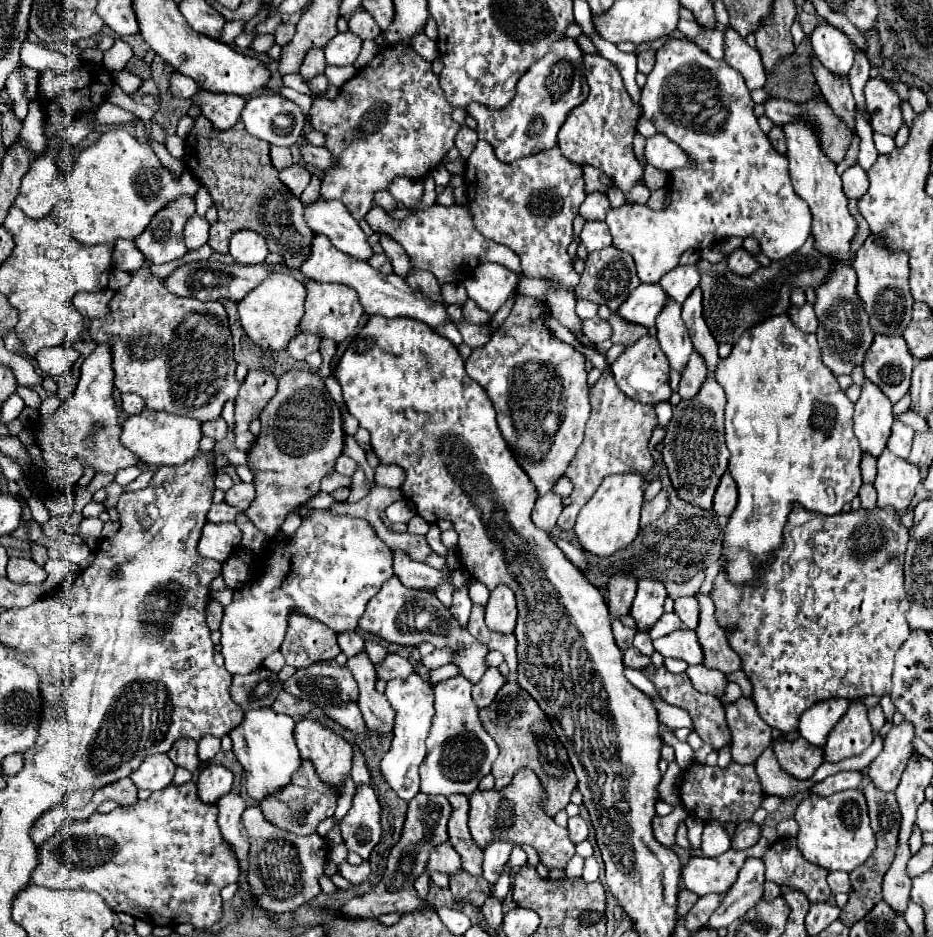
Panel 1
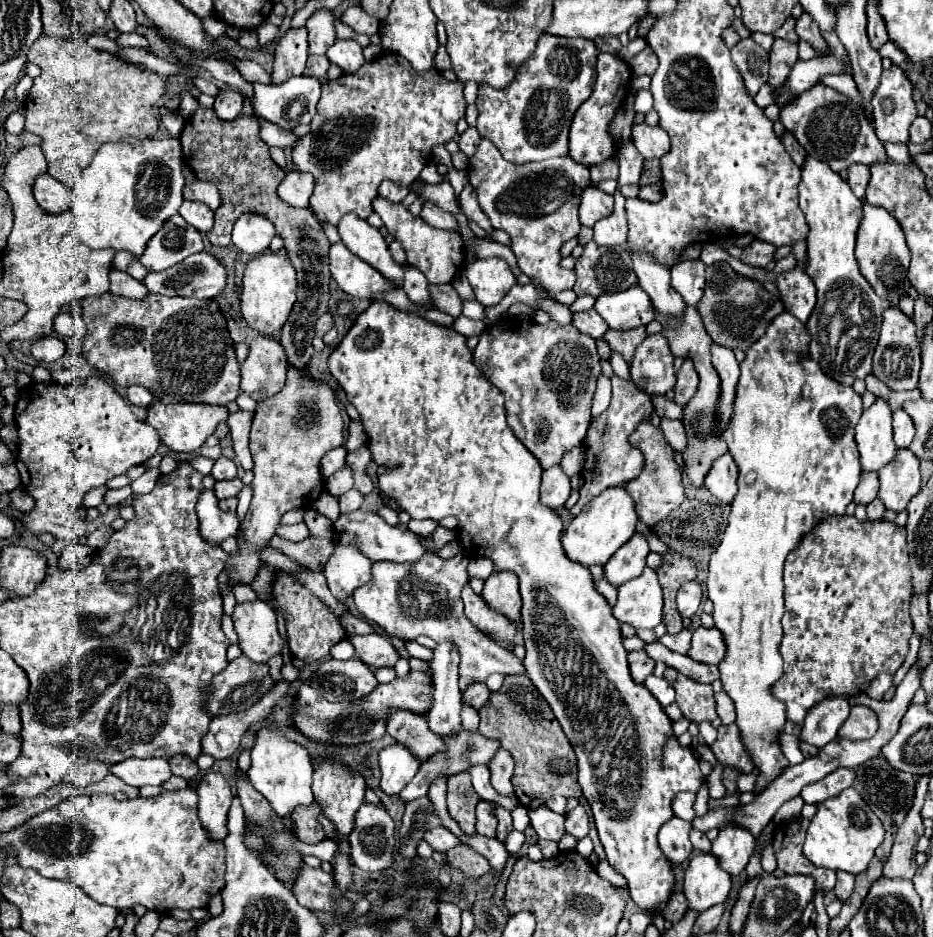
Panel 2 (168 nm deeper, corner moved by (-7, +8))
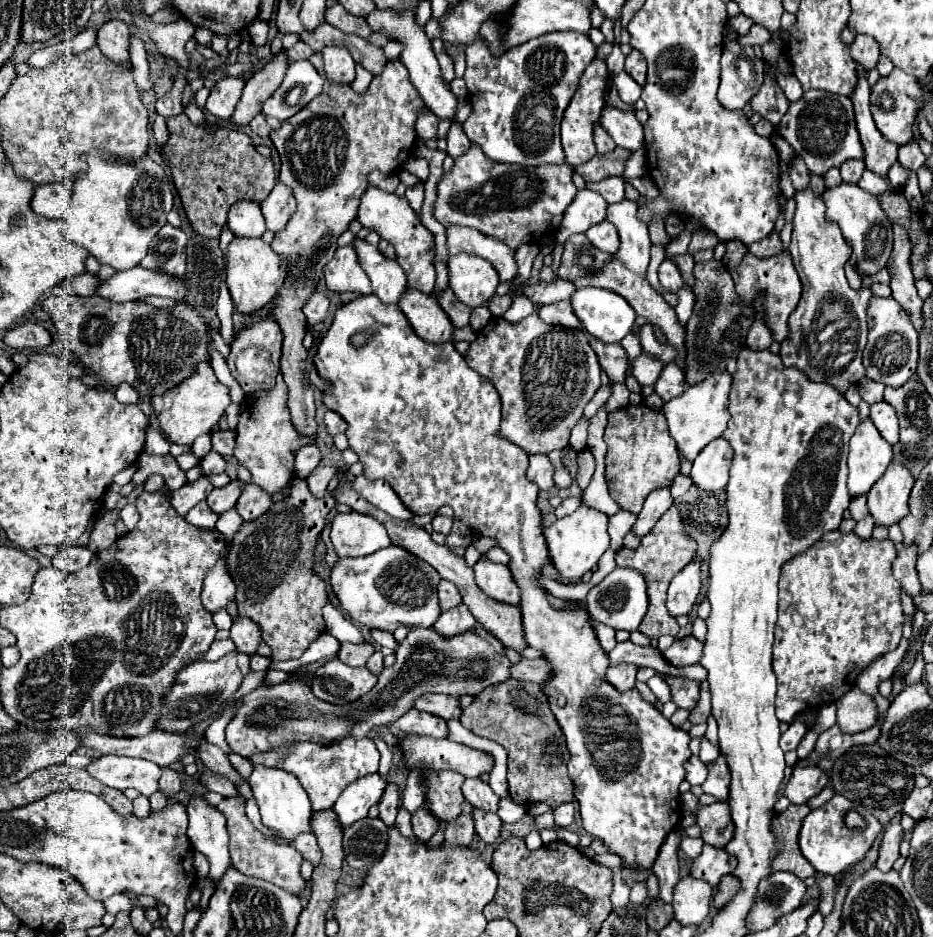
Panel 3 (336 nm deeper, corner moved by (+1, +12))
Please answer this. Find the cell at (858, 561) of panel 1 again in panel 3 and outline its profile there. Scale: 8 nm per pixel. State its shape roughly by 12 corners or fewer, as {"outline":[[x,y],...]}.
{"outline":[[890,538],[782,566],[776,716],[832,704],[902,640]]}

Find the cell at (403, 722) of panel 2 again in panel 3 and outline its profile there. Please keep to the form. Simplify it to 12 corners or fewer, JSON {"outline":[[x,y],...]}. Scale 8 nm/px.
{"outline":[[408,734],[396,742],[402,764],[466,778],[492,770],[492,756],[450,740]]}

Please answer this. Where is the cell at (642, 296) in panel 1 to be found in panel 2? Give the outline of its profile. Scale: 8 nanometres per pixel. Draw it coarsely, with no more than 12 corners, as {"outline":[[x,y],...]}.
{"outline":[[640,286],[598,296],[594,310],[614,330],[654,320]]}

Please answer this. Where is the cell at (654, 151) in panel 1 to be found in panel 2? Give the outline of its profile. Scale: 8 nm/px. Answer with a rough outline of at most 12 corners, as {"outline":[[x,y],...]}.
{"outline":[[632,124],[644,158],[662,158],[670,140],[660,126]]}

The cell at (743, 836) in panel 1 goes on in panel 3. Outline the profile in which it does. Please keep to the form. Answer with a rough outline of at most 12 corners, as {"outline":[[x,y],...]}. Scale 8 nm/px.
{"outline":[[704,846],[690,874],[716,888],[734,870],[726,848]]}

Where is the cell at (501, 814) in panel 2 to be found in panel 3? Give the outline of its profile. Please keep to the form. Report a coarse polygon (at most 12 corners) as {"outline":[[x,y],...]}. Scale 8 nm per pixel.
{"outline":[[468,778],[464,798],[480,810],[498,812],[500,798],[480,778]]}

